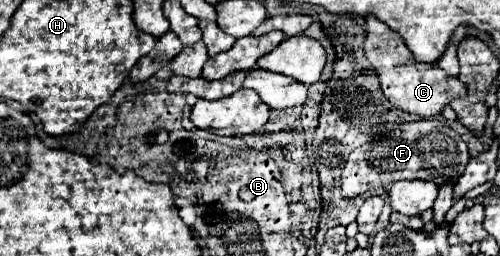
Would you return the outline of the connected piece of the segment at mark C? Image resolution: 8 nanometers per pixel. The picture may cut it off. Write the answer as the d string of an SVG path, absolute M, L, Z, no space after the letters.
M372 16L372 18L366 18L366 26L368 26L366 42L364 42L366 58L370 60L372 70L380 78L380 88L382 88L384 96L390 100L390 104L394 108L428 120L436 114L442 114L442 110L454 98L466 96L466 86L458 78L448 76L444 70L440 70L436 66L424 66L422 62L416 62L414 54L408 50L404 40L396 32L388 30L388 26L384 26L384 22L380 22L378 18Z

